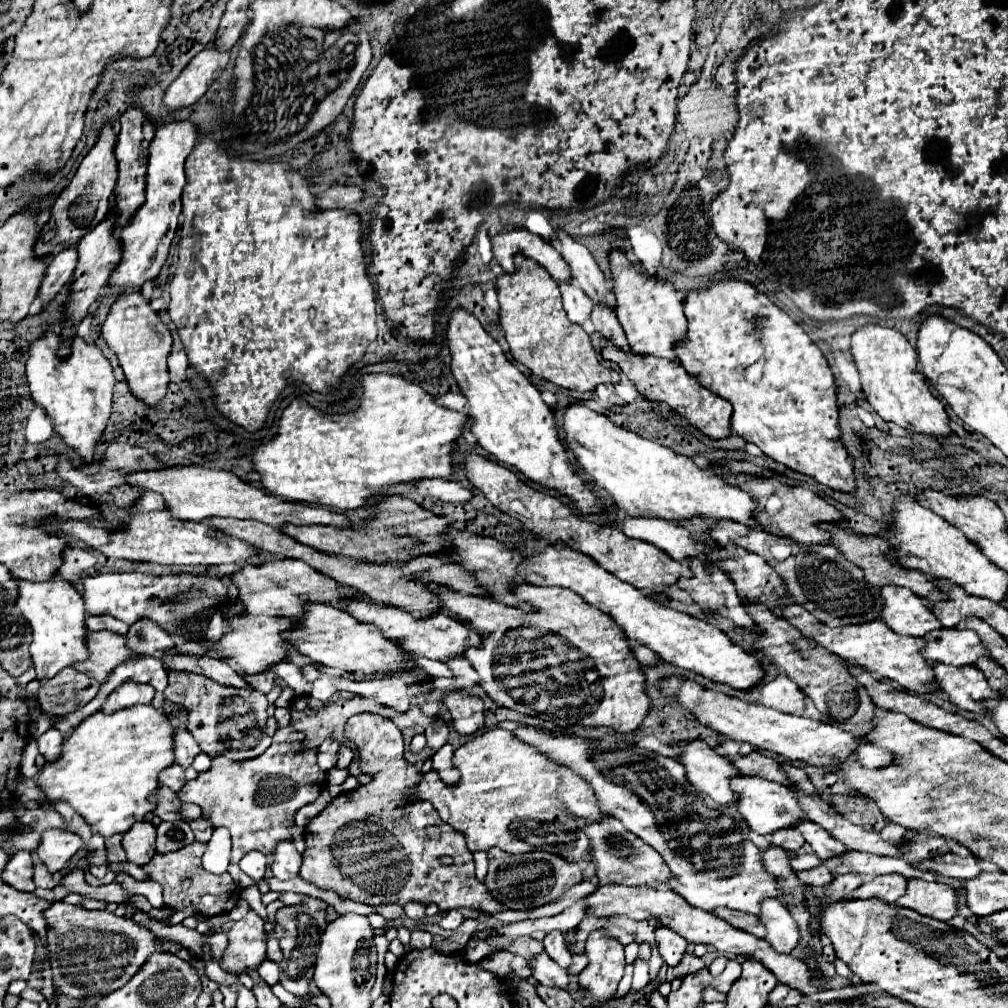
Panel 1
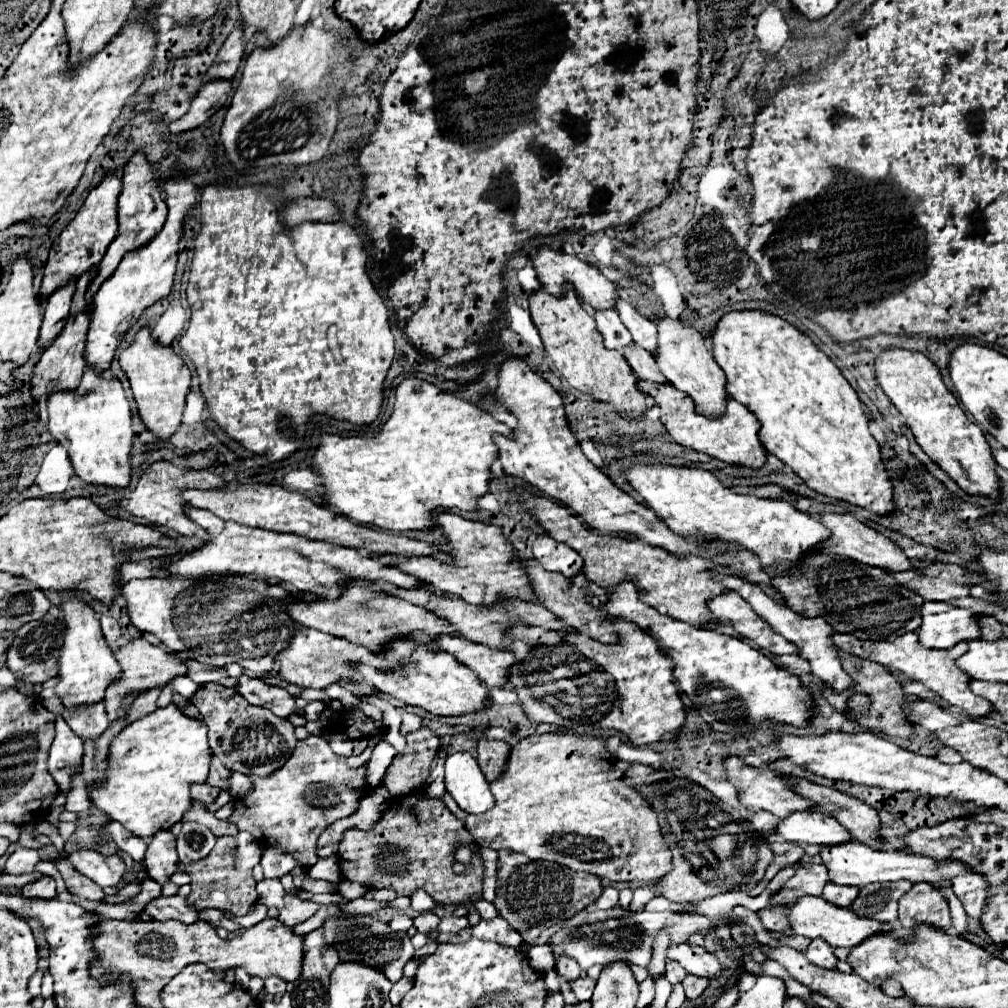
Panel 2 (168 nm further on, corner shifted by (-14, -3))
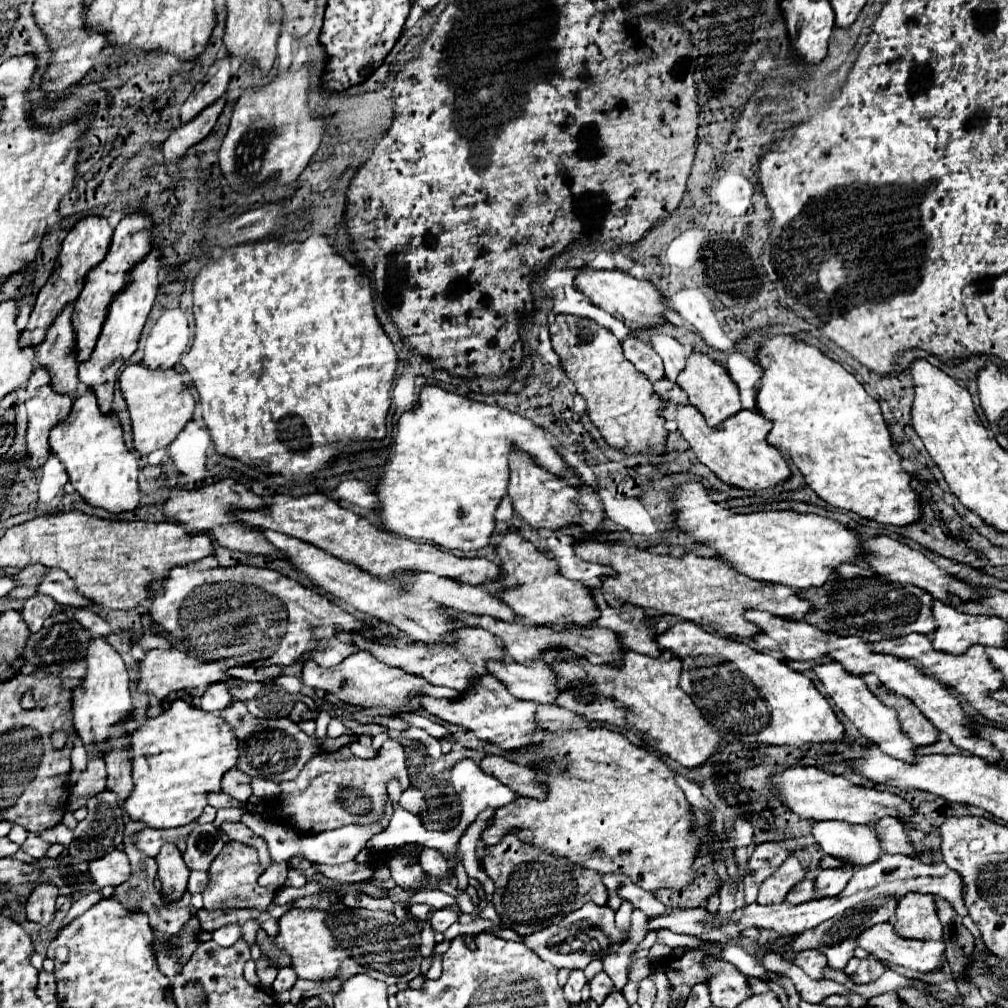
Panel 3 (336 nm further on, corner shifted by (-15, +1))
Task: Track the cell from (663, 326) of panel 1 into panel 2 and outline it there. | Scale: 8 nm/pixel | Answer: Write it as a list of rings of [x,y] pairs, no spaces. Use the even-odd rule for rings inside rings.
[[[664,316],[664,318],[654,318],[652,322],[658,330],[654,360],[660,372],[666,376],[666,380],[674,384],[678,390],[686,392],[694,400],[696,410],[700,410],[700,414],[706,416],[722,414],[726,404],[726,390],[724,390],[726,378],[722,374],[722,368],[714,362],[712,354],[706,348],[706,336],[684,320],[672,320]]]

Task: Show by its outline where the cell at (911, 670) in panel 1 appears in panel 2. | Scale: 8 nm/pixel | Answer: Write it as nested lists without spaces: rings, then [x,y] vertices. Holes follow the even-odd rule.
[[[906,632],[902,636],[898,636],[894,642],[876,642],[876,650],[870,652],[868,660],[872,662],[878,662],[878,664],[884,664],[890,672],[896,670],[896,672],[904,672],[906,676],[926,684],[932,692],[936,692],[942,700],[962,708],[968,712],[968,716],[972,718],[982,718],[986,716],[992,708],[990,708],[990,702],[986,702],[984,698],[972,694],[972,690],[968,688],[968,676],[966,672],[958,670],[954,666],[954,656],[960,656],[962,652],[966,650],[966,642],[958,642],[956,646],[948,648],[948,650],[934,650],[934,648],[922,648],[920,642],[918,642],[918,636],[914,632]],[[962,646],[962,648],[958,648]]]

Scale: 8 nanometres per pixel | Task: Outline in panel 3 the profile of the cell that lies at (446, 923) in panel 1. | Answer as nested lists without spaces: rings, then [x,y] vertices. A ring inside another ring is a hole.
[[[443,908],[443,910],[435,910],[433,916],[429,918],[429,924],[435,932],[445,932],[451,924],[455,924],[459,918],[459,912],[451,910],[451,908]]]

